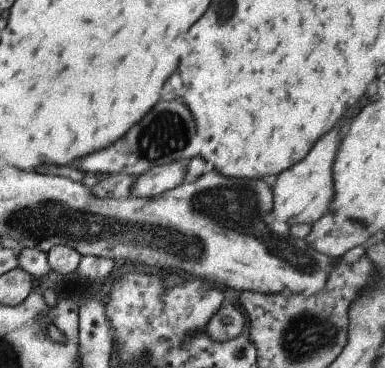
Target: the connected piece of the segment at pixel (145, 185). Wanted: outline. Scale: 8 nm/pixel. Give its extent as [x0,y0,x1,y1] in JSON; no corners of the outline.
[128,162,186,196]

